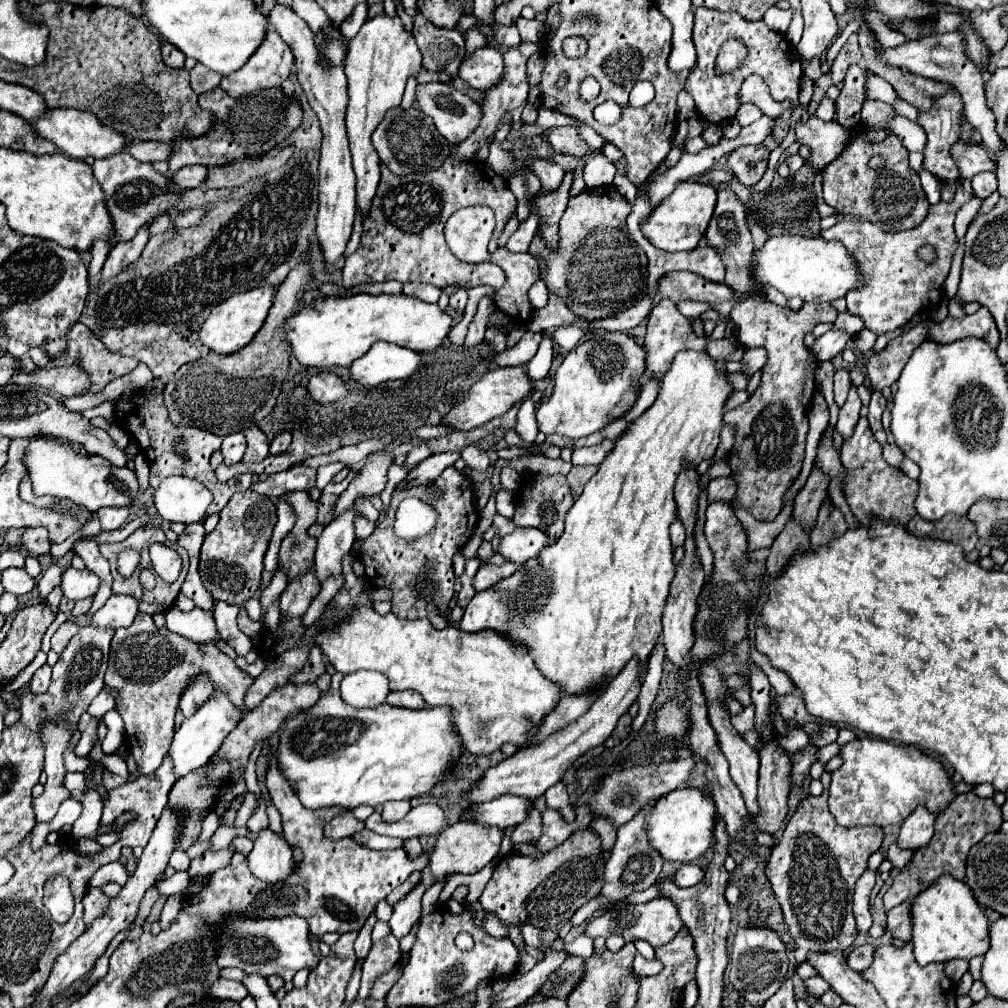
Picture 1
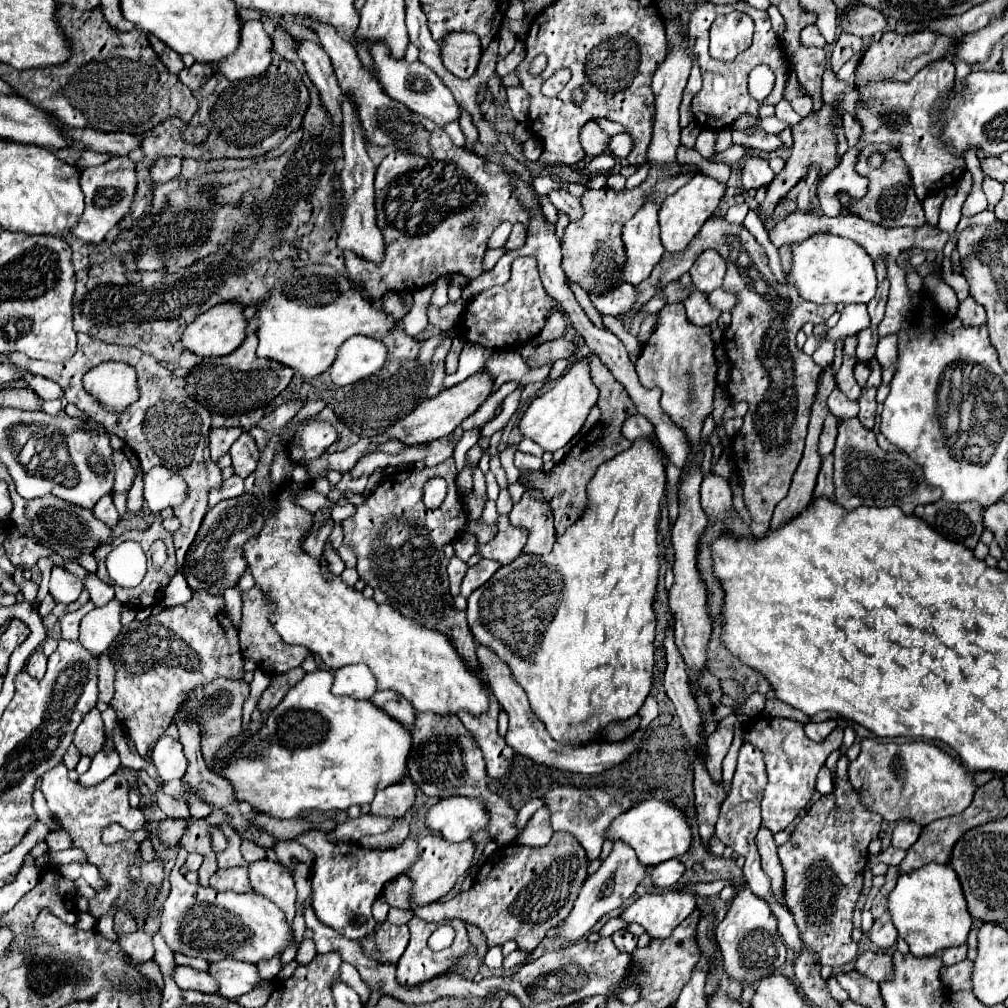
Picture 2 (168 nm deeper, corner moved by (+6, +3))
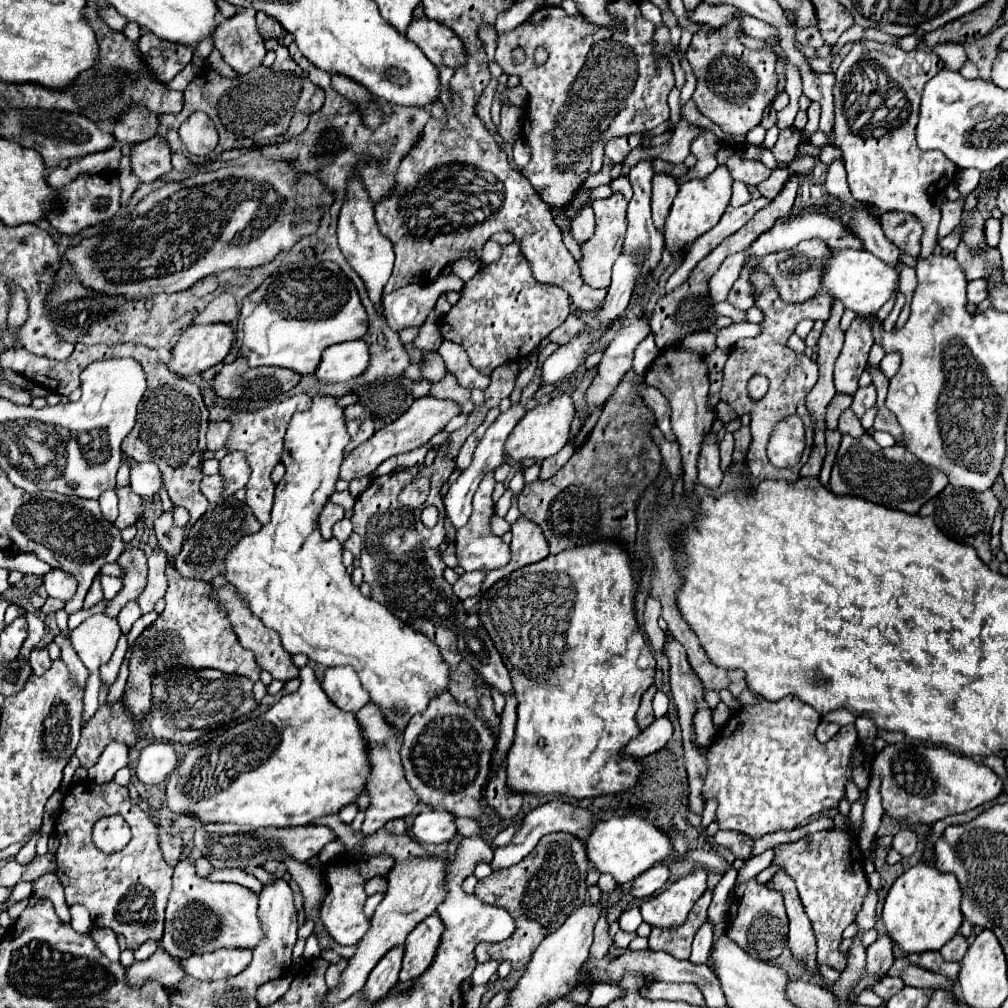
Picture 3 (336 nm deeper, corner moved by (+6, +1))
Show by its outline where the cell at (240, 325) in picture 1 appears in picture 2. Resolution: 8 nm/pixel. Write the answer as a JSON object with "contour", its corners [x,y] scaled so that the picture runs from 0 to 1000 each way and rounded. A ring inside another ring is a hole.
{"contour":[[[221,300],[207,306],[197,315],[193,315],[193,319],[189,319],[189,323],[182,329],[182,335],[180,335],[182,343],[197,353],[229,351],[233,345],[239,343],[239,339],[245,333],[245,315],[241,313],[241,310],[243,310],[243,304],[239,300]]]}

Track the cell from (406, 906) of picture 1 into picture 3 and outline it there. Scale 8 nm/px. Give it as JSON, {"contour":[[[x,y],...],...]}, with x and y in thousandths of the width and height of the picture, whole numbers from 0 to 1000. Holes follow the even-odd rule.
{"contour":[[[394,938],[390,942],[386,942],[376,956],[368,962],[364,976],[360,978],[358,986],[366,992],[366,994],[374,994],[378,990],[384,988],[384,984],[394,978],[396,974],[396,962],[398,962],[398,950],[400,950],[400,938]]]}

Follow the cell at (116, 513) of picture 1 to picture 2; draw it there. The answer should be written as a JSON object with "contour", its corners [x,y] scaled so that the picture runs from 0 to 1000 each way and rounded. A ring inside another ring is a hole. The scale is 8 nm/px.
{"contour":[[[106,490],[104,494],[100,494],[94,502],[92,502],[92,512],[100,518],[104,518],[108,524],[112,524],[116,518],[118,518],[118,510],[116,510],[116,504],[112,500],[112,494],[110,490]]]}

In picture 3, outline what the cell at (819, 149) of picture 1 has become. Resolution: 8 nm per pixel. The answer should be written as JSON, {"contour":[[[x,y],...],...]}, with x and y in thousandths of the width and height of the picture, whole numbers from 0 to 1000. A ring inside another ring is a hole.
{"contour":[[[725,22],[713,30],[695,28],[682,50],[682,60],[691,77],[691,87],[688,91],[688,101],[693,111],[707,119],[719,133],[729,137],[739,137],[745,127],[749,127],[761,103],[767,99],[773,77],[769,71],[771,56],[765,48],[753,52],[741,50],[734,42],[737,29],[733,22]]]}

